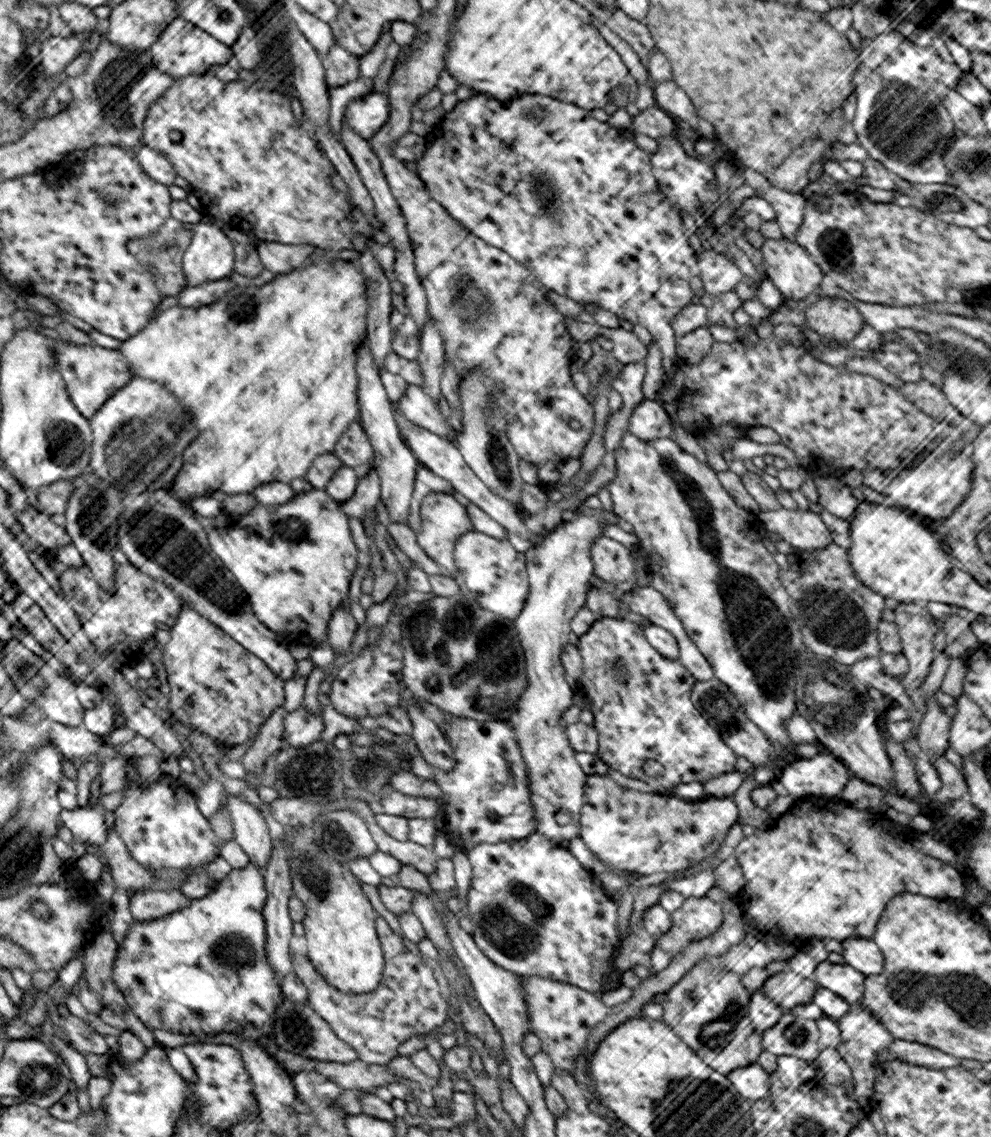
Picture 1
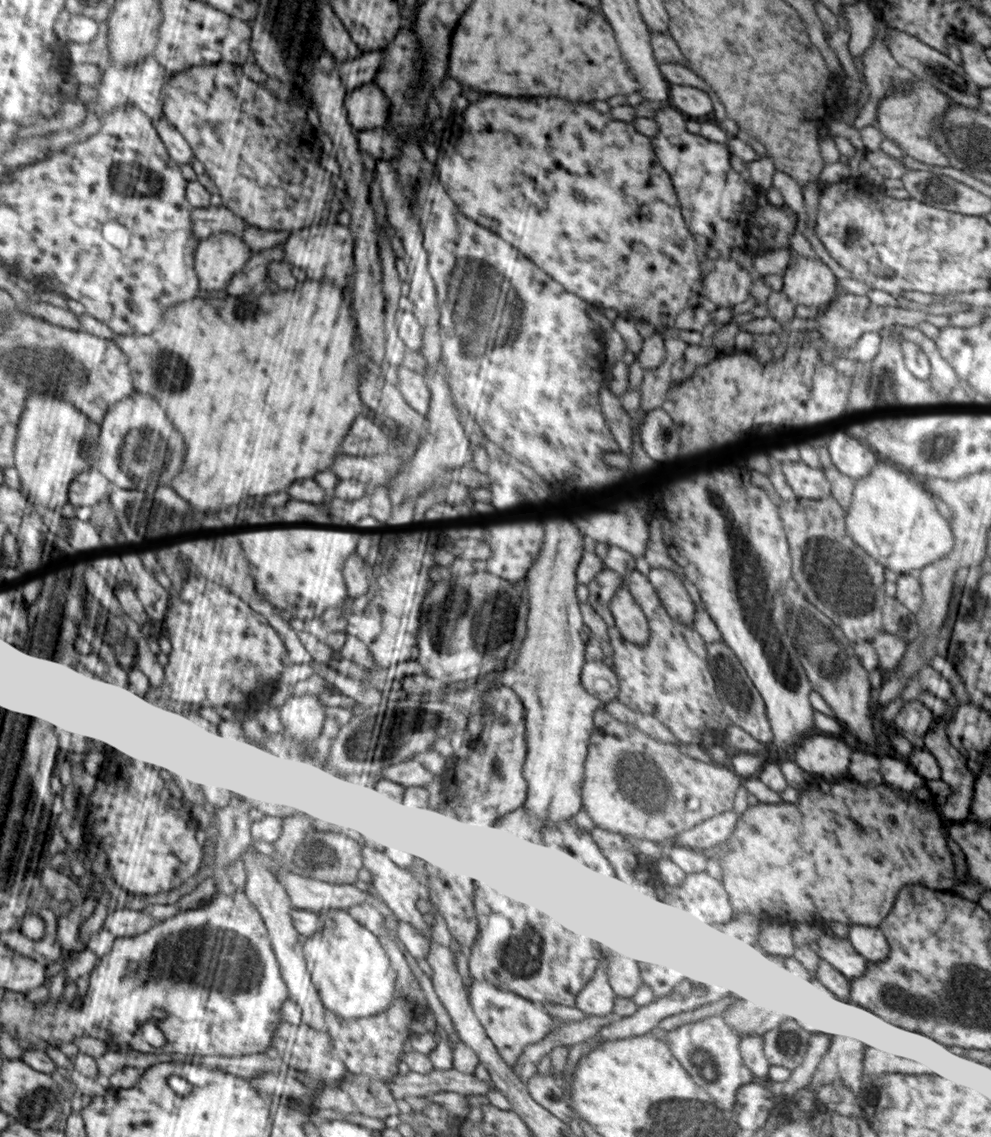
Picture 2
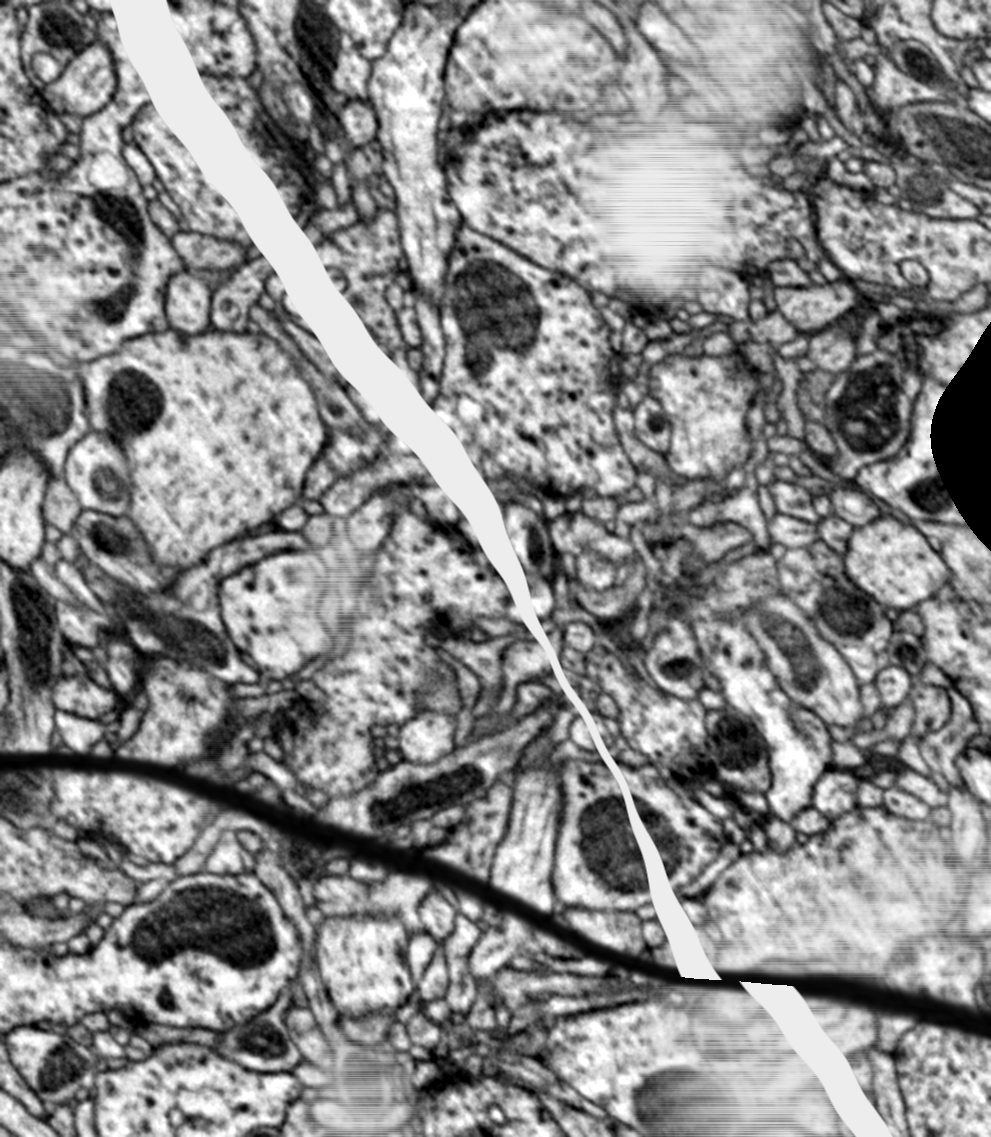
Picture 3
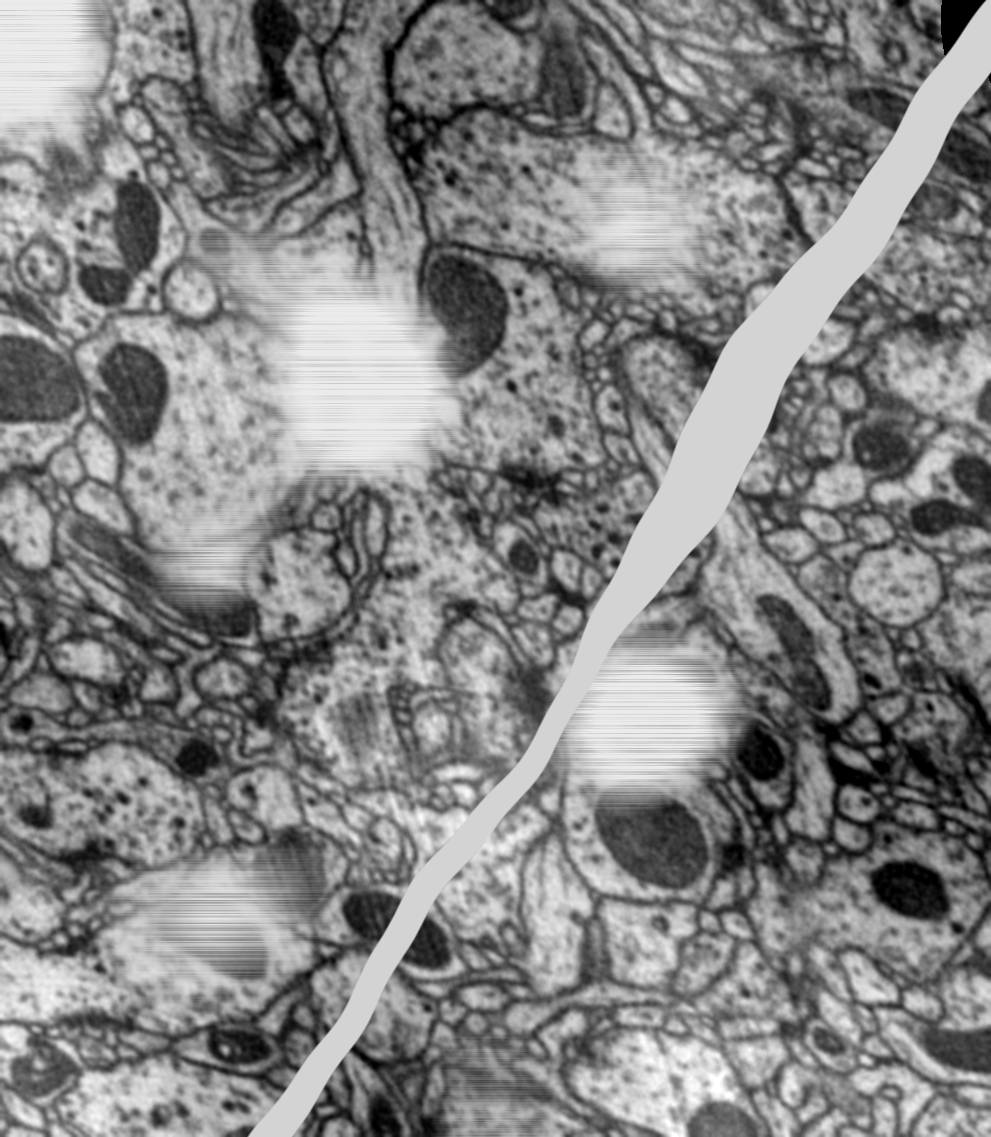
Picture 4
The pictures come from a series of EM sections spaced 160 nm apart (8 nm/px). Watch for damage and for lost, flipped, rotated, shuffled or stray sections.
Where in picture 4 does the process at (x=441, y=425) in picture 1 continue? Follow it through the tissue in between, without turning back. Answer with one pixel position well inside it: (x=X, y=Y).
(x=329, y=257)

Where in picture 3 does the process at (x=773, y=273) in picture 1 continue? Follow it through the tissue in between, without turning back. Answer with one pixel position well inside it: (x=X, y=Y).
(x=812, y=309)

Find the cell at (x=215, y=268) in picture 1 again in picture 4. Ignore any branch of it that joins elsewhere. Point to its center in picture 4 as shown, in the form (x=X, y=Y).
(x=190, y=290)

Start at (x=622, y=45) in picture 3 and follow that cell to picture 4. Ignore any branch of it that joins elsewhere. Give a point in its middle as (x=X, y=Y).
(x=731, y=226)

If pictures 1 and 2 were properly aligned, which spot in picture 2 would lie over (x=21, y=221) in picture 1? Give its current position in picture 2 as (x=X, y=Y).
(x=34, y=207)

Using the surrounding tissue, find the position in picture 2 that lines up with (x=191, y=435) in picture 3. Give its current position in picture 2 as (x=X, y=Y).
(x=221, y=410)

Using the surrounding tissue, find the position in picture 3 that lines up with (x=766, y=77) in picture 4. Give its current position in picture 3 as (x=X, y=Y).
(x=791, y=82)

